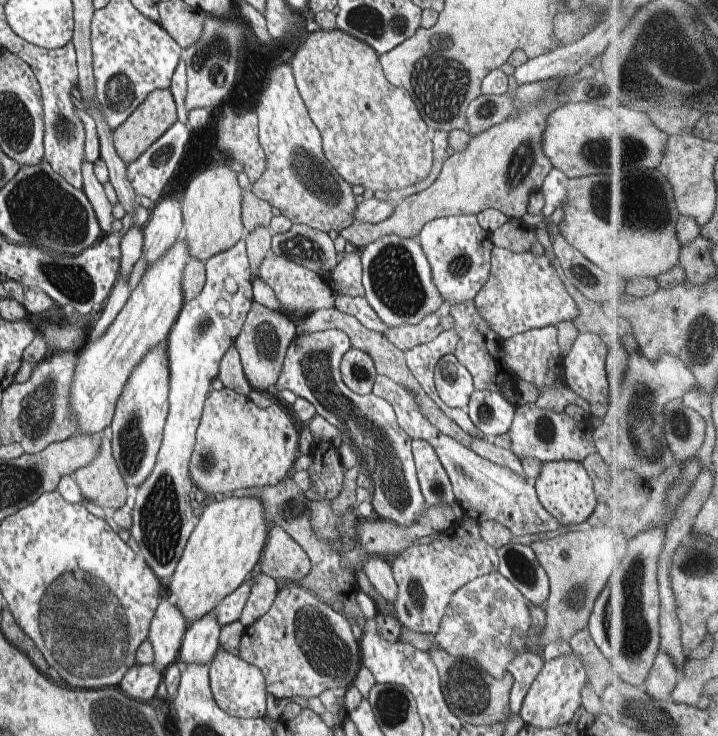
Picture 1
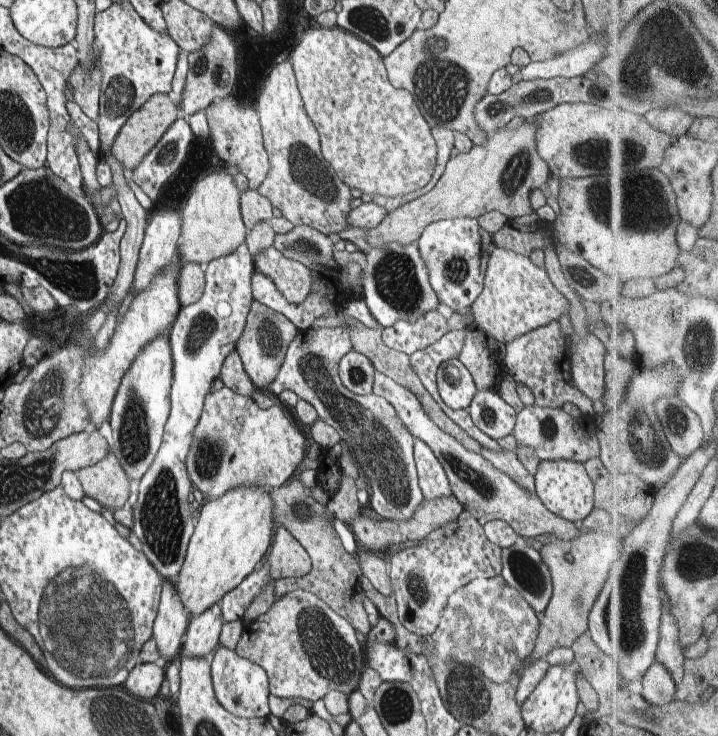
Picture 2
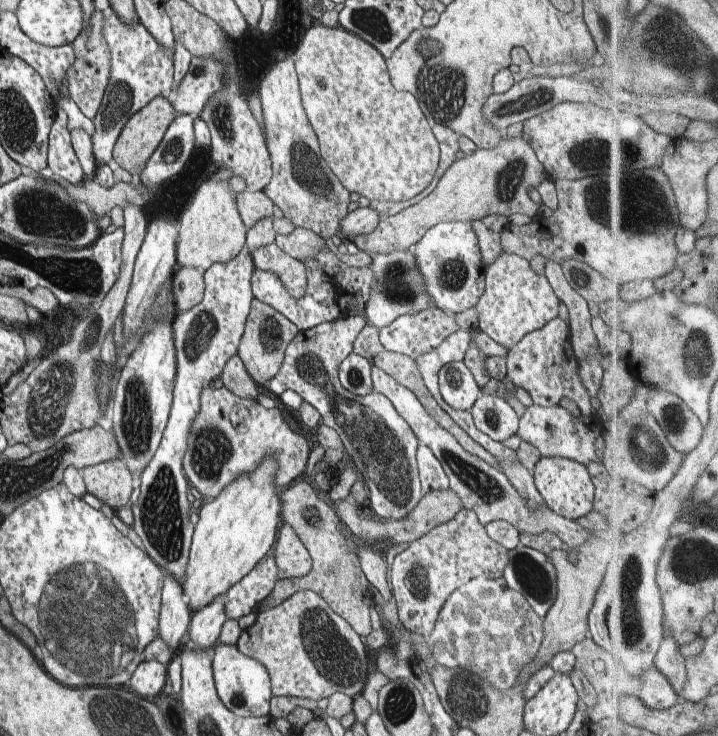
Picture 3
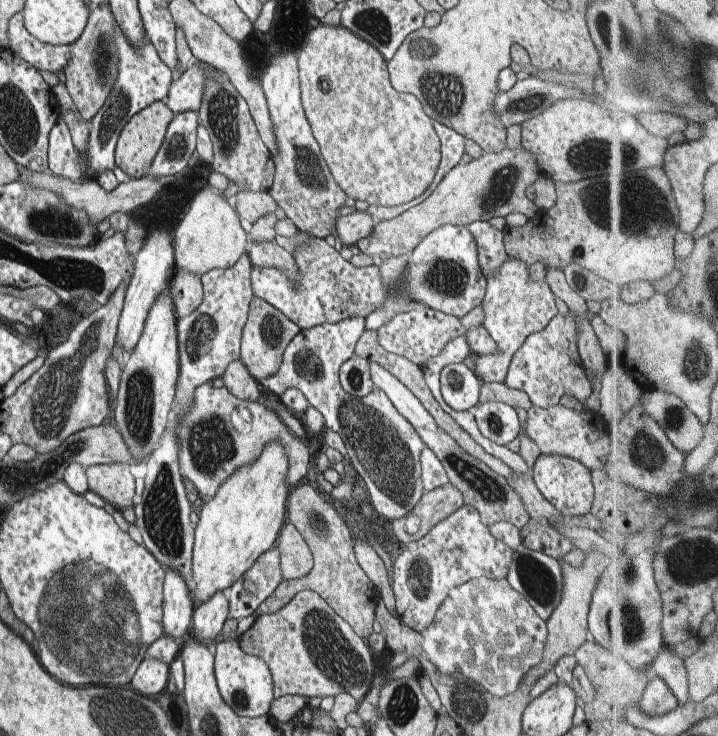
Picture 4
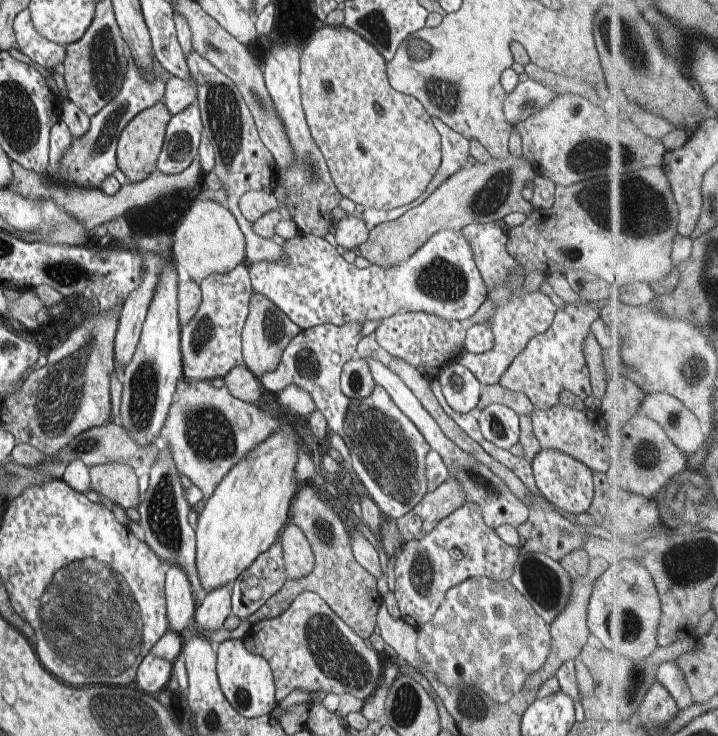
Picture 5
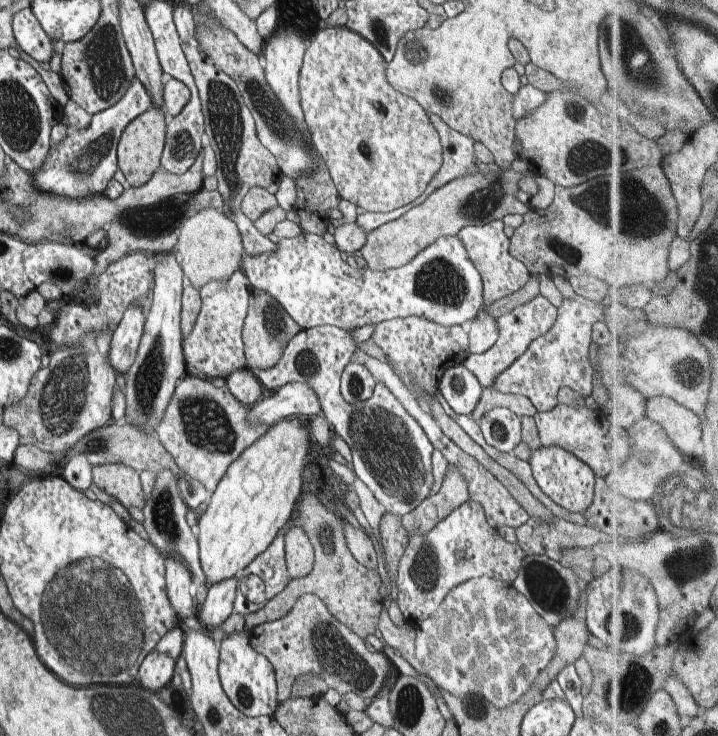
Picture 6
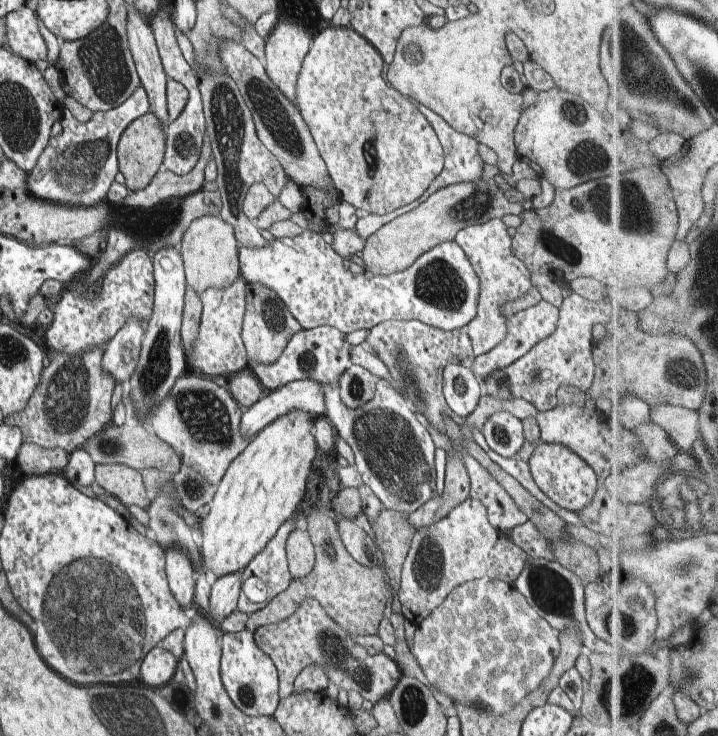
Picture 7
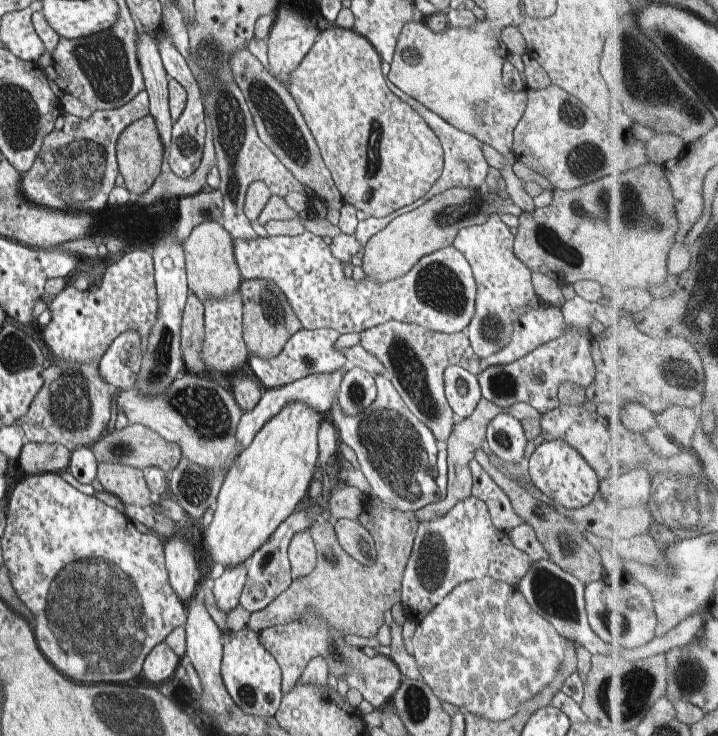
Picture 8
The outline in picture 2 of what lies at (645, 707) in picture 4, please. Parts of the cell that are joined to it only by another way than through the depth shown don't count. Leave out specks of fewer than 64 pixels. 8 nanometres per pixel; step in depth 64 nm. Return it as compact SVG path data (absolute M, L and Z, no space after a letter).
M656 663L636 686L652 704L671 705L678 698L679 684L674 675L662 663Z

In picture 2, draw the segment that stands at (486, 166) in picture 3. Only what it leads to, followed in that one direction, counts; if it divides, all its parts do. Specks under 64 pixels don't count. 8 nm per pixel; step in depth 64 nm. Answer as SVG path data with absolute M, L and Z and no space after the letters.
M525 120L520 128L512 129L504 127L491 134L486 144L476 145L467 153L460 153L455 158L451 158L445 166L442 176L438 179L436 186L426 194L416 197L412 202L404 203L391 213L388 213L376 228L372 230L362 230L359 228L346 228L339 232L342 240L350 240L360 251L368 254L370 249L383 249L391 243L400 243L401 245L411 245L417 242L424 229L436 221L446 219L459 219L470 217L476 219L483 214L492 211L498 211L505 214L508 220L513 220L516 216L532 214L536 212L531 205L529 196L534 188L541 188L546 184L550 177L548 165L539 157L535 136L537 125L535 120Z

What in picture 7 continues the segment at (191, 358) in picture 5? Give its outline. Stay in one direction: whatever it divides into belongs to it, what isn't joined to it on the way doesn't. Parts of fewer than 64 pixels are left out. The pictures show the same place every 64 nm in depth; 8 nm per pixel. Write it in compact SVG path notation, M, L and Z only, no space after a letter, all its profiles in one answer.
M240 274L232 286L225 289L206 289L201 294L203 311L199 337L193 348L186 351L190 372L208 378L216 376L230 378L231 375L238 371L248 368L250 360L241 337L243 316L246 310L246 285L245 278Z

